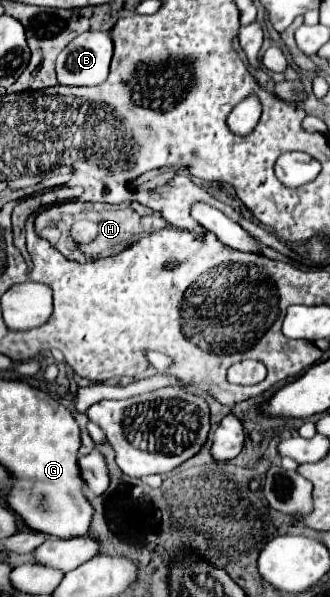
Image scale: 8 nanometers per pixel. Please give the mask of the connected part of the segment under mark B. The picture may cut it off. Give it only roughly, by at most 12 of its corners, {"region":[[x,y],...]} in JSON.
{"region":[[83,32],[57,56],[57,80],[99,86],[113,56],[111,32]]}

